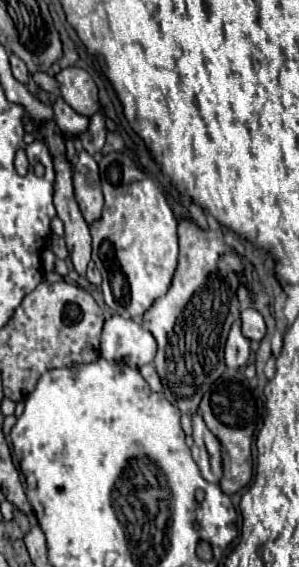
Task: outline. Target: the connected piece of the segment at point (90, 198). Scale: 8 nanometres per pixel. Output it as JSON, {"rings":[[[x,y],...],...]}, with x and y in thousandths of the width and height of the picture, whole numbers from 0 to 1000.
{"rings":[[[284,265],[264,268],[258,289],[244,289],[244,328],[251,328],[251,353],[271,367],[271,377],[291,395],[338,384],[344,370],[344,342],[338,342],[338,317],[331,296],[311,275]]]}

